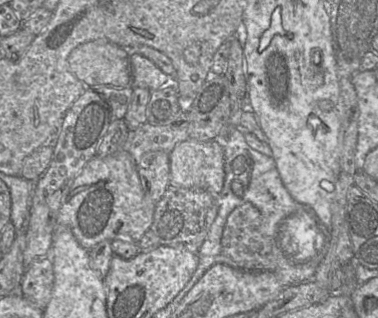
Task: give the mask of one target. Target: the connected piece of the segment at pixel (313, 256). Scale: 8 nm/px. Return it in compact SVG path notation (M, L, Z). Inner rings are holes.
M232 127L227 138L222 138L222 143L226 176L224 187L217 196L218 214L197 251L198 267L182 292L187 293L211 266L221 263L217 262L216 258L223 250L221 237L226 219L236 207L245 203L251 203L261 213L260 233L267 240L268 249L276 259L276 269L273 273L279 282L286 287L312 280L325 250L323 233L312 219L304 214L304 207L298 204L285 188L274 159L251 148L241 129ZM294 228L300 229L300 234L294 235Z

